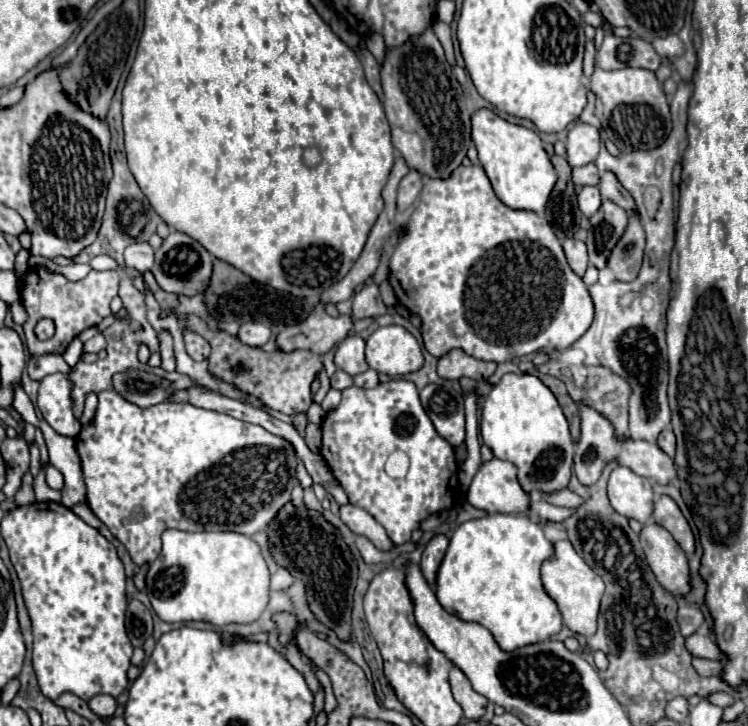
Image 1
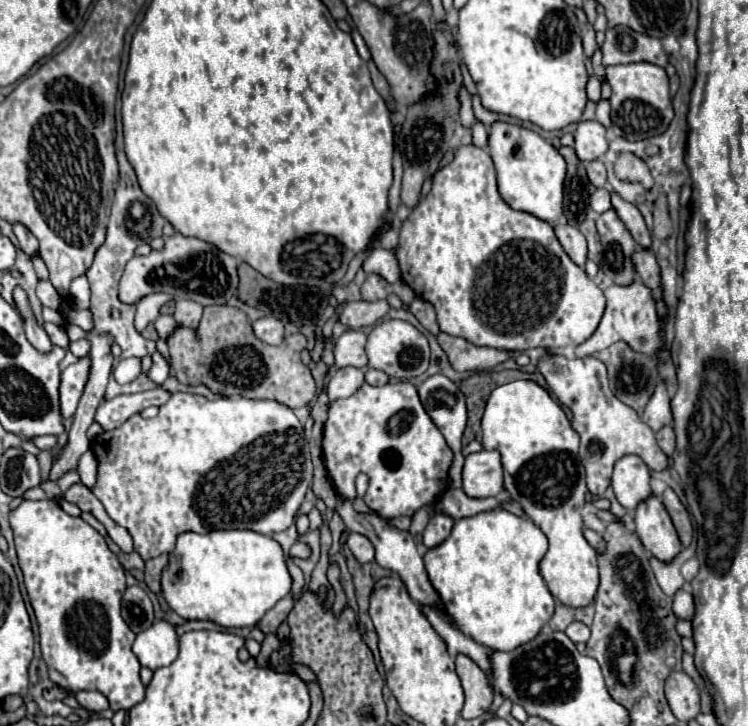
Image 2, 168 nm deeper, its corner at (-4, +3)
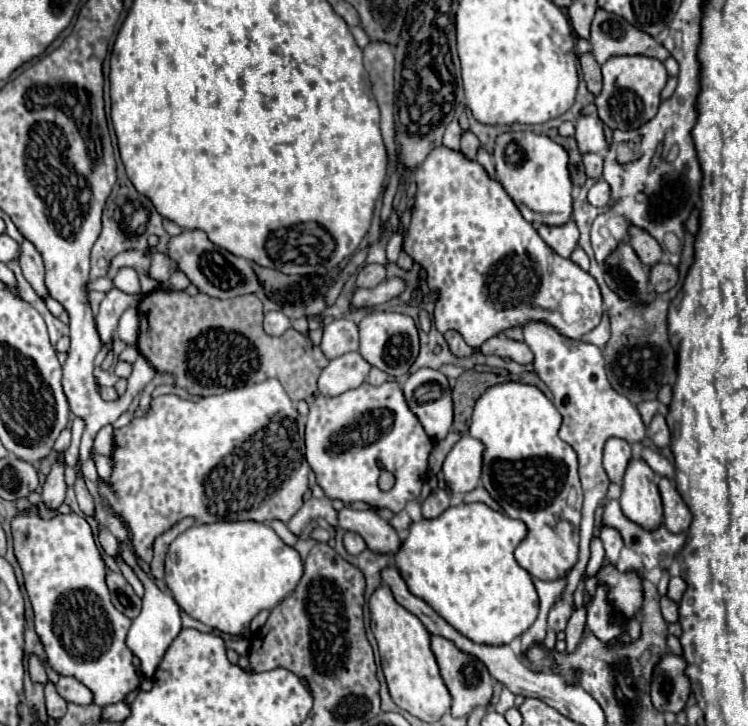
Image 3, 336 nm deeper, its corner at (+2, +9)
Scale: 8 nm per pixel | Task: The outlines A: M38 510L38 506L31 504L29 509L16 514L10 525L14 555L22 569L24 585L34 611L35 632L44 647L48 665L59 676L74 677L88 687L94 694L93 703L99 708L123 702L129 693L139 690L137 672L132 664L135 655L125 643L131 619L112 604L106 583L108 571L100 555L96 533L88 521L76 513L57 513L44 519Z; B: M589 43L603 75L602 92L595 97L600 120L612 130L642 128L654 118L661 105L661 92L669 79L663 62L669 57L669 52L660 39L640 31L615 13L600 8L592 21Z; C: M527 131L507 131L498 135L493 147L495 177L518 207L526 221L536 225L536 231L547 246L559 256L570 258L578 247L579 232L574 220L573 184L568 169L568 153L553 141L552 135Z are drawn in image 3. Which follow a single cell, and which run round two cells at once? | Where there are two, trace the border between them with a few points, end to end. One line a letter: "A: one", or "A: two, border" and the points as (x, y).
A: one
B: two, border (663, 61), (643, 54), (616, 55), (611, 56), (601, 66)
C: two, border (571, 219), (562, 224), (538, 223), (536, 225)

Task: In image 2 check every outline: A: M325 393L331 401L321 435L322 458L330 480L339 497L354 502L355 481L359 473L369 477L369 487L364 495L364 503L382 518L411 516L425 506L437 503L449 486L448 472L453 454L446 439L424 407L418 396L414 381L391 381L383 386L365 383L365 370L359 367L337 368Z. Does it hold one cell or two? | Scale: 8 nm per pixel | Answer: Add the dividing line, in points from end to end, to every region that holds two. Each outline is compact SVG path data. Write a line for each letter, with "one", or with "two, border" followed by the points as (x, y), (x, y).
A: two, border (364, 381), (353, 394), (336, 398), (331, 402)

